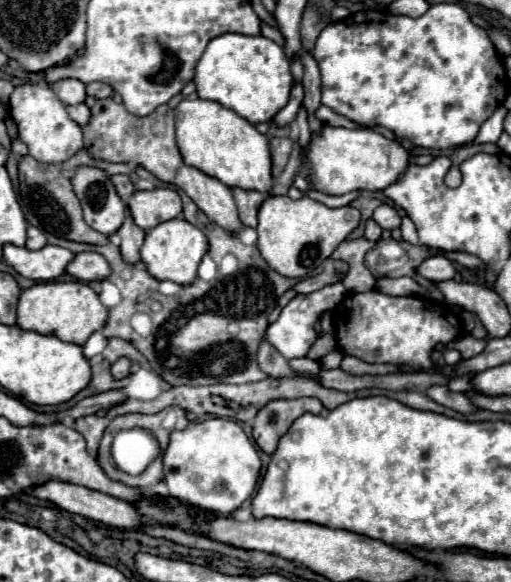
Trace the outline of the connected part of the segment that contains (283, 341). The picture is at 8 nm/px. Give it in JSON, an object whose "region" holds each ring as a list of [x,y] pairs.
{"region":[[[334,283],[334,285],[326,285],[314,293],[308,293],[308,295],[296,295],[280,313],[280,317],[270,323],[268,331],[266,331],[266,341],[270,345],[276,347],[276,351],[280,355],[284,355],[286,359],[298,359],[298,357],[306,357],[308,349],[312,347],[312,343],[316,341],[318,333],[314,329],[314,323],[316,319],[328,311],[328,309],[334,309],[346,295],[346,287],[342,283]]]}

